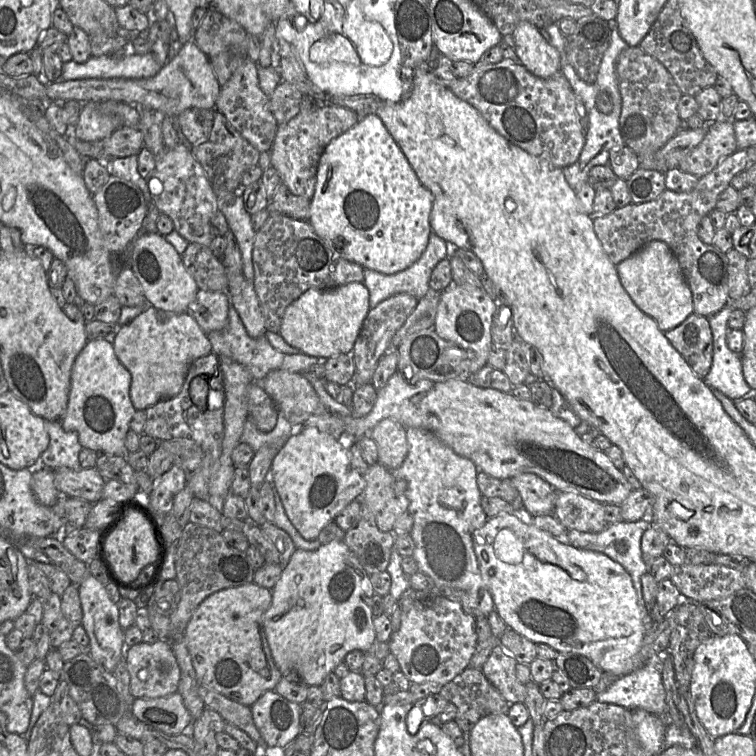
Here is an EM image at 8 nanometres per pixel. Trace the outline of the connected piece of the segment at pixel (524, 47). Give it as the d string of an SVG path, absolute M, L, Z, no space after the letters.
M527 21L518 24L513 32L514 50L517 62L522 64L529 72L539 78L550 78L560 72L560 55L543 36L541 30Z

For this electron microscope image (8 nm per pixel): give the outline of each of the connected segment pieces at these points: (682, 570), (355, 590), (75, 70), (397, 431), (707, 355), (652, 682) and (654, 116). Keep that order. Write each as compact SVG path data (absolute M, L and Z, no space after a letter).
M720 564L674 566L671 581L680 593L697 603L722 599L747 587L741 570Z
M344 541L322 544L316 550L296 549L272 589L272 602L263 616L263 627L275 664L282 676L297 675L308 686L320 686L335 666L353 650L366 652L376 641L371 610L374 590L369 575Z
M156 40L152 52L144 55L103 55L90 57L84 63L72 60L63 63L61 79L72 81L91 78L150 78L156 75L168 61L168 50L169 43Z
M385 418L370 431L378 448L378 462L389 470L401 466L408 452L406 428L399 422Z
M692 313L681 324L664 334L693 372L704 379L713 359L713 336L709 319Z
M651 664L618 677L596 700L627 709L641 709L663 718L668 715L661 672Z
M638 46L621 52L616 76L622 100L619 129L624 145L637 156L658 151L677 134L678 103L683 94L665 67Z

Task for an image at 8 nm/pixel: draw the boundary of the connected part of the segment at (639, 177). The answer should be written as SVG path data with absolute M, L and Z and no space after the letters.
M639 167L627 180L631 203L641 204L658 198L665 190L665 173Z

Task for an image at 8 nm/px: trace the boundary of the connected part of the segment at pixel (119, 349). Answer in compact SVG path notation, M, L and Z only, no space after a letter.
M152 305L121 326L112 344L117 358L131 374L130 398L136 410L146 410L179 394L192 362L212 352L207 334L193 317Z

